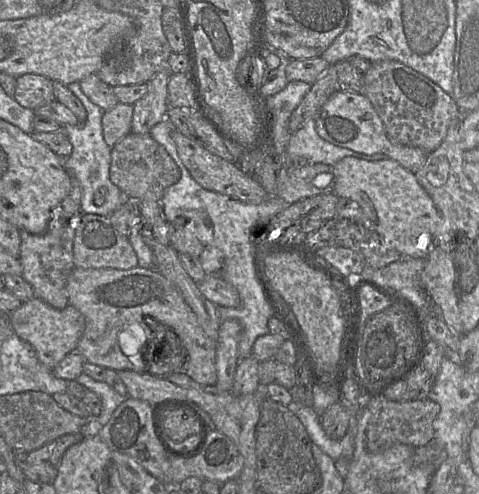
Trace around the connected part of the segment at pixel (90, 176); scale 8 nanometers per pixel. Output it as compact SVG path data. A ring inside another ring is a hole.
M79 82L71 83L67 87L83 104L87 118L85 122L80 122L78 125L64 125L60 131L57 131L65 133L72 144L72 153L64 159L64 166L82 188L81 213L110 216L121 205L124 195L120 188L110 180L111 148L103 138L102 116L104 111L88 99ZM100 189L105 191L104 203L96 205L94 195Z

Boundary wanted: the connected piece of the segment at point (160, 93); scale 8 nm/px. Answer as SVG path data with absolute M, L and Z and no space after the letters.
M169 69L158 72L149 82L147 93L133 104L131 132L149 134L153 126L166 118L168 110L167 84L170 77Z

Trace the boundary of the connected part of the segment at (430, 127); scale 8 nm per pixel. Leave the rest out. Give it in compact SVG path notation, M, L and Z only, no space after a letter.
M394 60L371 62L359 93L365 95L381 119L388 139L399 145L417 147L427 153L444 141L450 124L461 117L452 96L412 68Z

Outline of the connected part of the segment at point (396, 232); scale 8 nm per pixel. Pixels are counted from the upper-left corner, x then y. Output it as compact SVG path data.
M345 157L333 165L335 184L333 193L338 198L349 198L361 205L365 212L365 223L382 236L385 242L398 250L405 258L426 259L440 226L440 214L431 197L417 181L416 175L397 161L368 161L356 157Z

